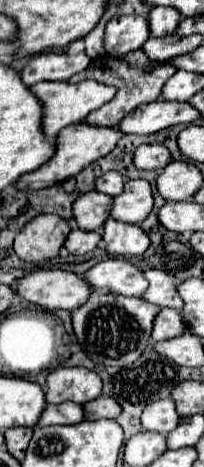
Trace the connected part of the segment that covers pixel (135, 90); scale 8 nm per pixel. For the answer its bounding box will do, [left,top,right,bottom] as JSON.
[68,49,176,127]

